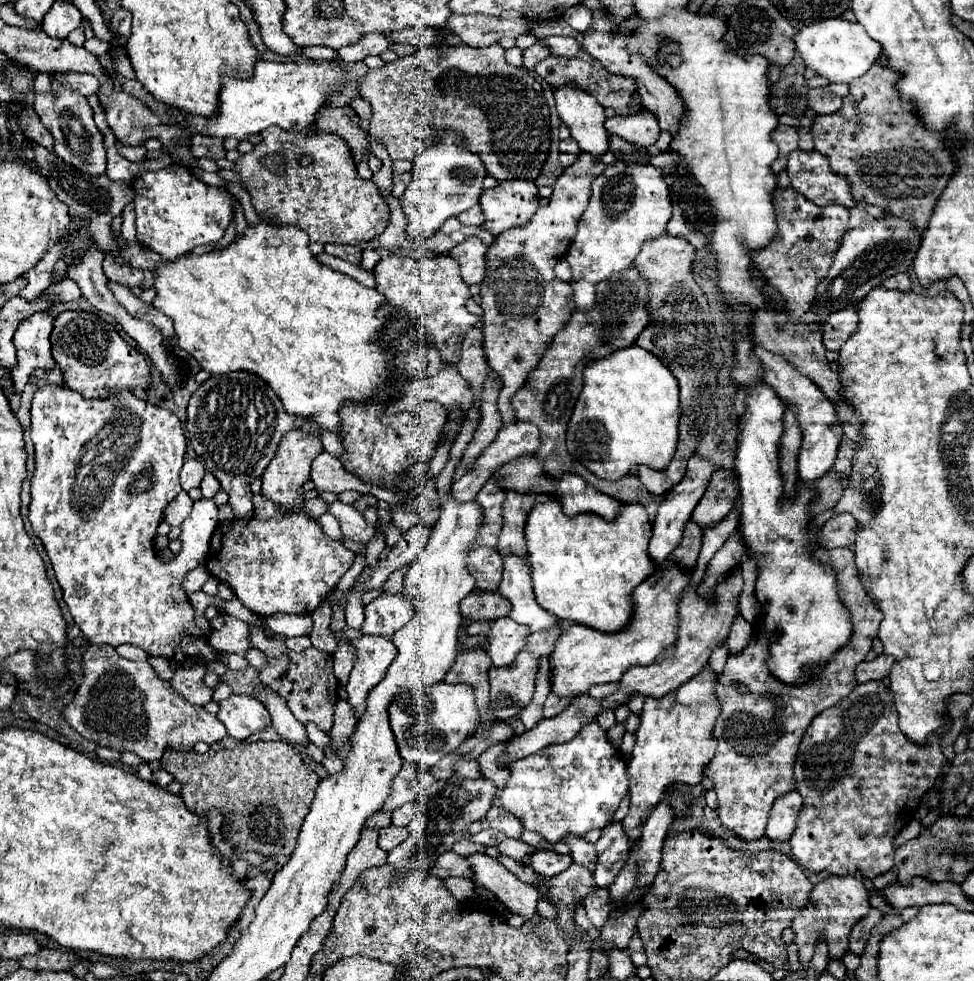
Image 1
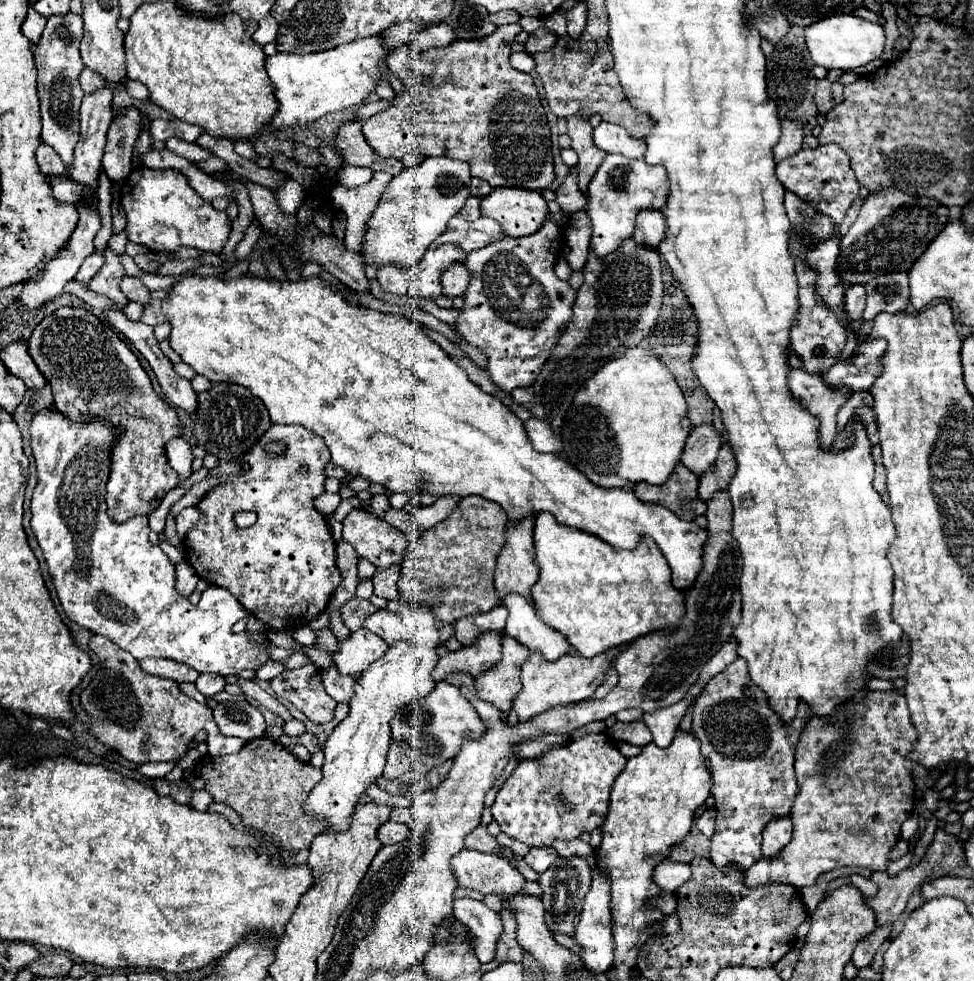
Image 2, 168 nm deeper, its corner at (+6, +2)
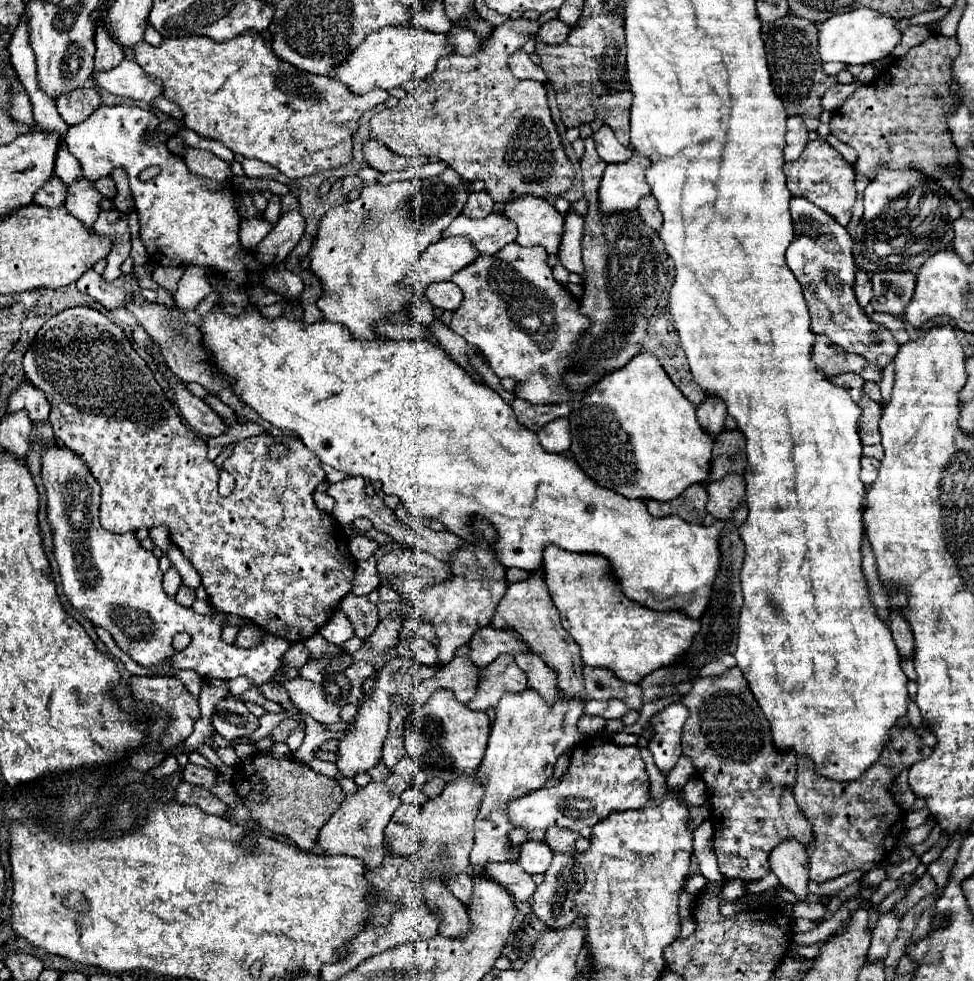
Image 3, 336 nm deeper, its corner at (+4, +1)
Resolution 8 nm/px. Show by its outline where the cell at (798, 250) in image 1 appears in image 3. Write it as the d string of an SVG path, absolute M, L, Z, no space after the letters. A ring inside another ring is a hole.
M816 335L816 343L812 347L812 363L826 375L834 377L844 372L854 372L861 375L865 381L880 381L882 371L868 362L863 356L848 353L834 345L826 335Z

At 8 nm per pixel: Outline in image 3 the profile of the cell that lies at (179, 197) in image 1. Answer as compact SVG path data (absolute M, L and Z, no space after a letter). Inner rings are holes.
M102 105L86 121L68 129L66 143L80 161L84 177L90 181L110 175L114 167L122 167L128 173L134 207L140 219L140 239L154 263L214 267L220 273L230 271L230 279L242 285L258 279L262 265L252 259L254 255L242 249L238 241L240 215L234 209L236 189L232 185L226 189L212 179L190 173L184 159L172 155L164 143L146 143L142 133L146 129L156 129L158 123L160 119L154 113L140 107ZM152 165L158 165L160 173L150 181L142 181L138 177L140 171Z

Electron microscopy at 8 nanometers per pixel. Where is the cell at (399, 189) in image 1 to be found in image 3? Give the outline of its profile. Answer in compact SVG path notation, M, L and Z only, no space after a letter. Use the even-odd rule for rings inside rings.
M368 139L364 141L362 147L362 155L368 167L380 171L380 173L388 173L388 171L402 171L410 165L422 165L424 159L416 159L416 157L400 157L394 155L390 149L386 149L382 143L378 143L376 139Z

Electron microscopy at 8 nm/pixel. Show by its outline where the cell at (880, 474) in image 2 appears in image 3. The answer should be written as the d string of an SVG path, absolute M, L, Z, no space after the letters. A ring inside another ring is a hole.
M862 457L862 469L860 473L860 479L864 484L870 483L870 480L875 479L875 474L880 467L880 461L878 459L872 459L872 457Z

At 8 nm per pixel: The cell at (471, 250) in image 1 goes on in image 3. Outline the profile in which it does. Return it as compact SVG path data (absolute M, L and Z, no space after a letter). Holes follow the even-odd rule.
M446 281L446 283L432 283L428 289L426 289L426 297L430 299L430 303L434 307L440 307L440 309L450 309L450 311L456 311L460 307L460 301L462 301L462 293L460 293L460 287L452 281Z

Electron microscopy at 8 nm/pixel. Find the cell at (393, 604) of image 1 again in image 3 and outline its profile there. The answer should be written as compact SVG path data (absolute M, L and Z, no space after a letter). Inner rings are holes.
M420 637L400 639L400 643L396 645L396 653L414 659L416 665L438 665L436 647Z

